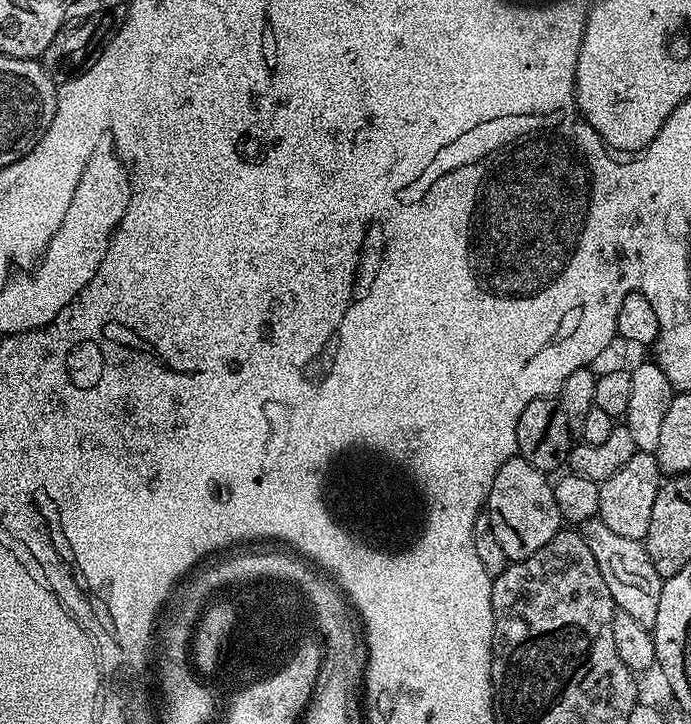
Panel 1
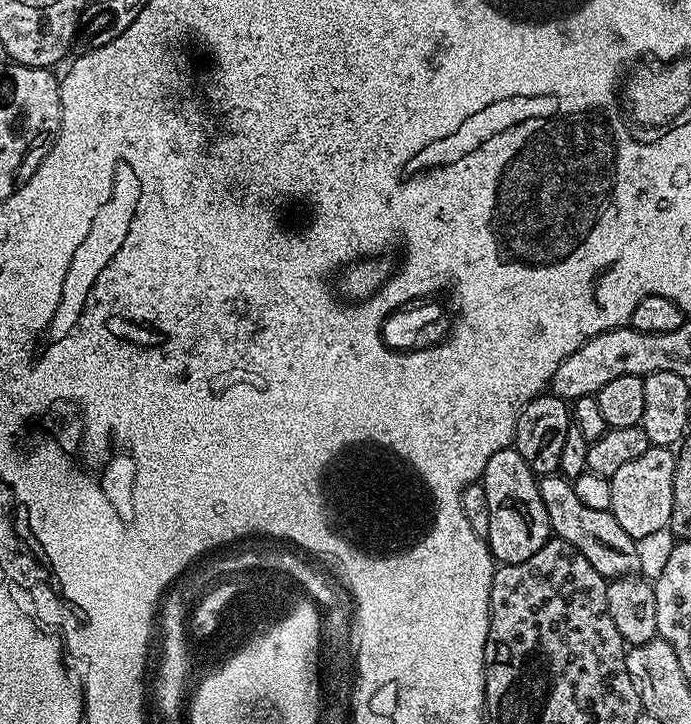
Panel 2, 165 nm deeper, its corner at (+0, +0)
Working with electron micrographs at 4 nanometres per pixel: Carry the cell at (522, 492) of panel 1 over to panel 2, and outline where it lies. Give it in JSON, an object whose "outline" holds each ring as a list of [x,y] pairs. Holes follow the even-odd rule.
{"outline":[[[515,446],[498,450],[482,477],[486,498],[490,505],[490,530],[486,537],[488,551],[500,564],[526,562],[530,554],[538,554],[550,538],[546,506],[542,506],[542,494],[537,473],[526,466],[526,458],[518,454]]]}

